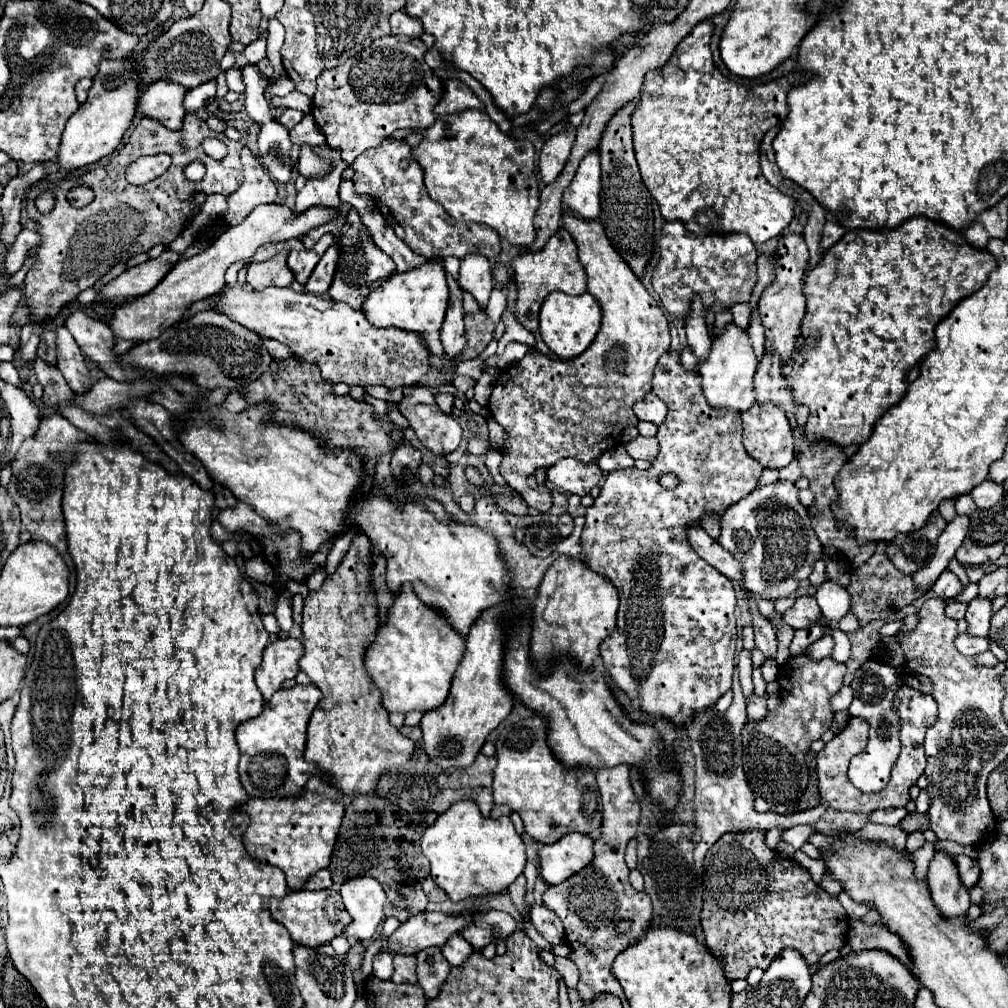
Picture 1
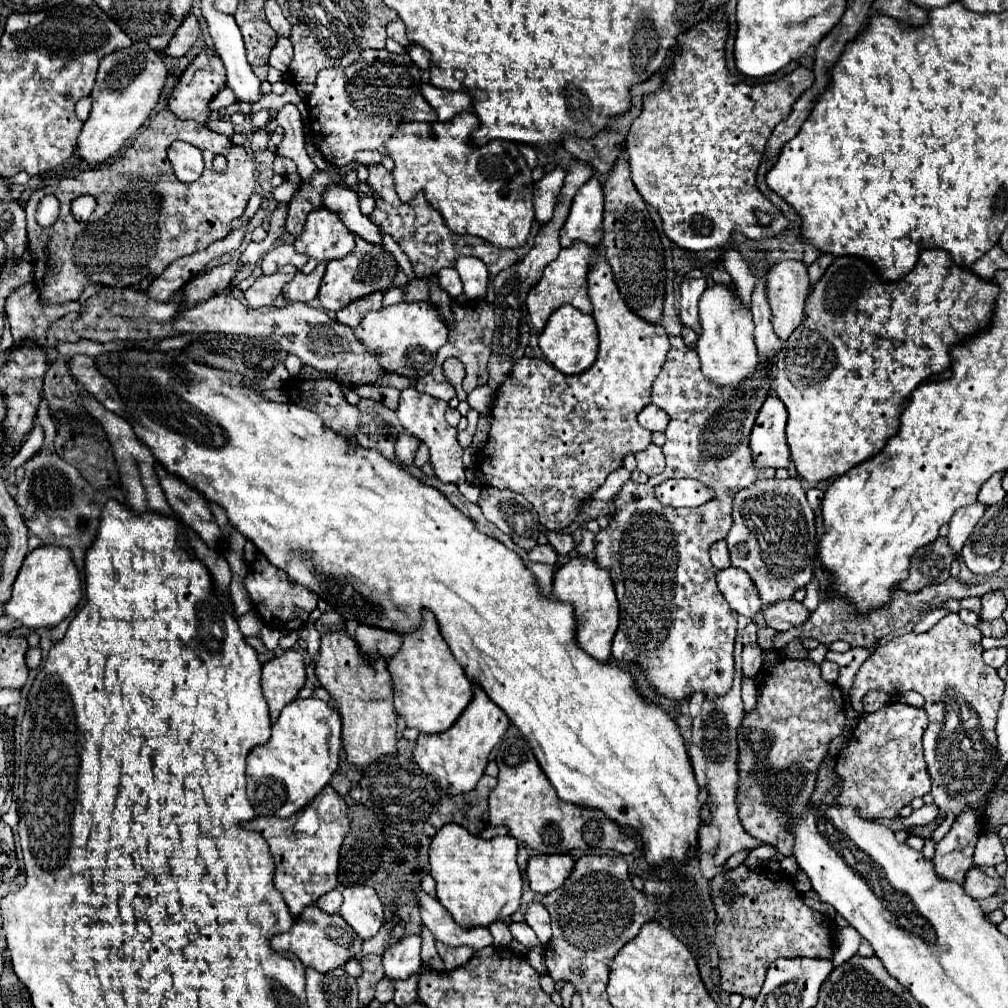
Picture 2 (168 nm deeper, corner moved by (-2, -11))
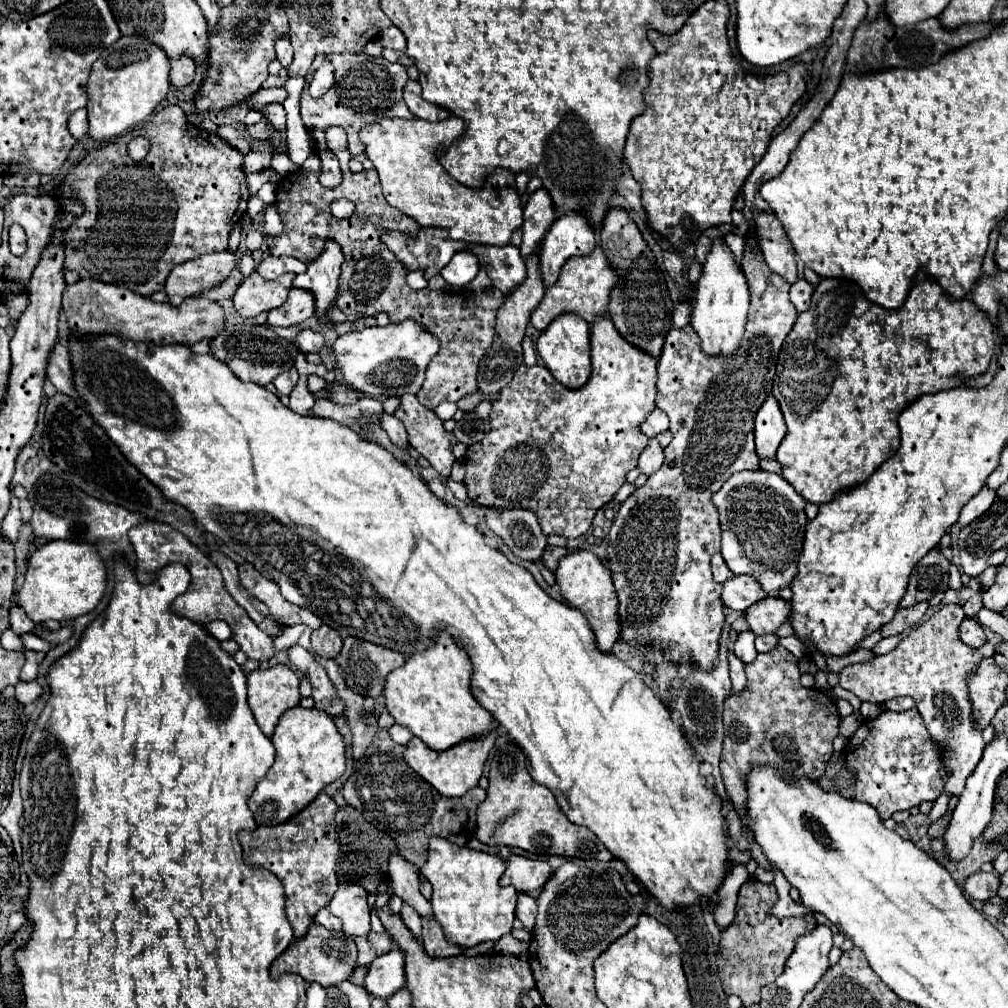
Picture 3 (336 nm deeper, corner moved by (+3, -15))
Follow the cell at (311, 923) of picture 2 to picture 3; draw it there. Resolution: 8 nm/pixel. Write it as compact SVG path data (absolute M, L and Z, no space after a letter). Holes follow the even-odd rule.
M312 923L306 937L300 941L294 941L272 965L270 975L272 979L278 979L284 973L296 973L308 983L320 983L324 987L334 987L346 981L352 971L356 969L356 945L350 943L348 937L336 937L328 929L320 927L318 923Z

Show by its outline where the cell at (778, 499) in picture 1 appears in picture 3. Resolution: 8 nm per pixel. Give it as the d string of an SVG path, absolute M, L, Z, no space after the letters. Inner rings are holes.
M740 471L732 475L722 489L712 495L720 513L722 557L734 575L748 573L756 577L766 593L778 593L796 577L798 557L802 553L806 529L806 501L778 473Z

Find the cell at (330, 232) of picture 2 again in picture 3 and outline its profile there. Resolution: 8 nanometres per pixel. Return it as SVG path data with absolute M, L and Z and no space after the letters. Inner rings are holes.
M326 241L326 249L322 255L308 263L308 271L304 275L298 275L294 281L294 287L300 287L304 291L310 291L316 299L316 311L318 323L330 325L328 309L336 303L338 297L338 277L340 277L340 265L344 261L344 255L340 247L334 241Z

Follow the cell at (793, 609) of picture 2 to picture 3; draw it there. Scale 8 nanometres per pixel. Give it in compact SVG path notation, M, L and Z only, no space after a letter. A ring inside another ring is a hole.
M766 597L746 611L746 621L754 635L774 633L790 615L790 603L780 597Z

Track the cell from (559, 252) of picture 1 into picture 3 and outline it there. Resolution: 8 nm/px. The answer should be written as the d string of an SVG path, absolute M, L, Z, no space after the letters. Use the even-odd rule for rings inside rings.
M596 245L592 253L588 253L584 257L572 257L572 259L568 259L564 263L556 285L552 285L550 289L546 289L546 295L544 295L542 303L538 305L538 309L532 313L530 323L536 329L542 331L542 329L546 329L562 313L576 313L586 323L594 323L594 319L606 315L610 291L616 287L616 283L618 283L616 271L610 267L610 263L608 263L602 247Z

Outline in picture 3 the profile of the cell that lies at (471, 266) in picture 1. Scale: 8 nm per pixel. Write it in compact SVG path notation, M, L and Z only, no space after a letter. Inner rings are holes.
M458 251L454 255L454 259L440 271L440 275L450 285L464 287L476 277L478 269L480 269L480 263L478 263L476 255L472 255L472 251Z

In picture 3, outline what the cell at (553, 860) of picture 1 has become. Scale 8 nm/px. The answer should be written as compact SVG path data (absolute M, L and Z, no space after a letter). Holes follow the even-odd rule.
M510 855L506 861L506 871L500 877L500 885L512 885L516 891L530 893L542 889L550 879L552 869L544 861L532 861L520 855Z

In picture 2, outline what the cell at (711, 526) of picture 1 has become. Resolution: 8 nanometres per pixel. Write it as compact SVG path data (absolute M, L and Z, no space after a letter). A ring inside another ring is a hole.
M717 541L711 545L709 549L709 555L711 555L711 563L717 567L717 569L725 569L729 567L729 553L727 553L727 543L725 541Z

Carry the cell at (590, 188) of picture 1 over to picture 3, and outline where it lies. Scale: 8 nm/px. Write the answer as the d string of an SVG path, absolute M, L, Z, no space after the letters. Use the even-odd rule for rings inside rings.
M578 213L554 221L540 249L540 271L546 287L556 283L562 265L574 255L588 255L596 247L596 233Z

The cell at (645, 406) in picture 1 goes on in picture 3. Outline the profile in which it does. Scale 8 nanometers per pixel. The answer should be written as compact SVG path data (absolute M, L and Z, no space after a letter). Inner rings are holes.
M654 409L648 417L646 417L646 421L642 423L642 433L646 435L646 437L656 437L656 435L660 435L662 431L666 431L668 429L668 417L660 411L660 409Z

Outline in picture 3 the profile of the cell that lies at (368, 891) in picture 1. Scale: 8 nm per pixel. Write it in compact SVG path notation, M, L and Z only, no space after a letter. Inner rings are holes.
M352 883L340 885L332 897L328 909L342 919L346 935L366 935L370 931L370 905L366 903L366 897L368 893Z

